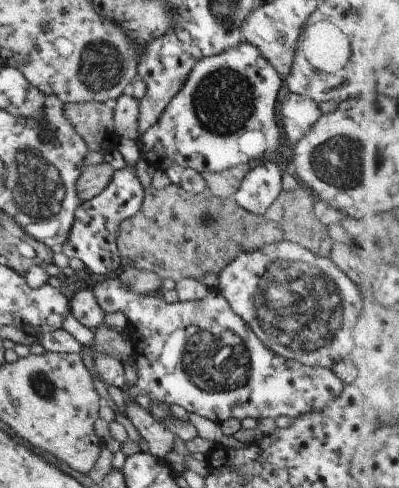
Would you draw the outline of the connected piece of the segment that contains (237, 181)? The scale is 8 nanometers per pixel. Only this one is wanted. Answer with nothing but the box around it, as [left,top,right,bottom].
[201,163,251,198]

